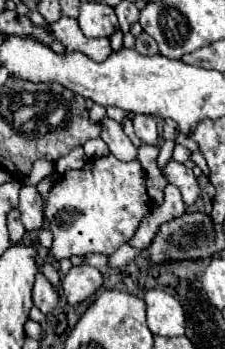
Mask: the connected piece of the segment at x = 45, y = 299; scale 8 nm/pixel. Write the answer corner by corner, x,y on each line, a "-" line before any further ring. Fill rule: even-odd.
37,273
35,285
33,285
33,303
35,303
35,307
43,313
51,313
53,307
57,305
57,301
59,301
59,295
53,289
53,285
45,279
43,273

